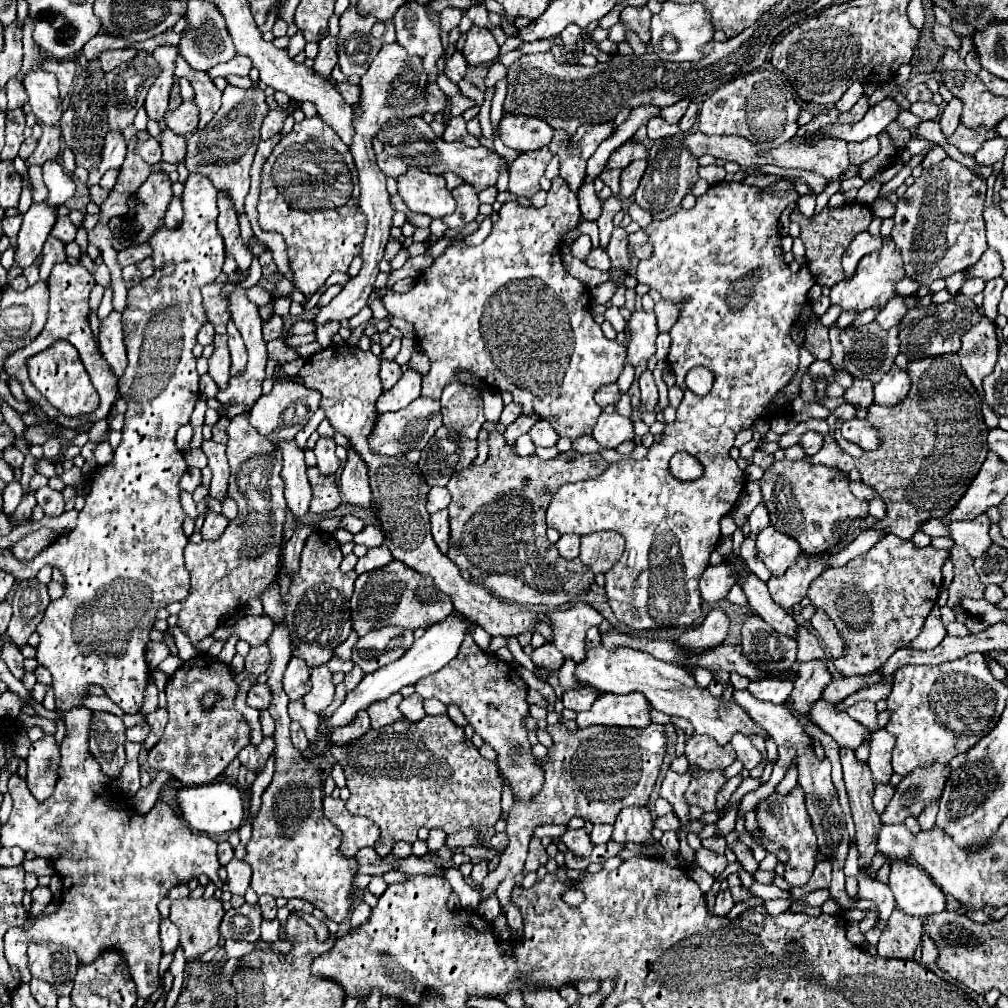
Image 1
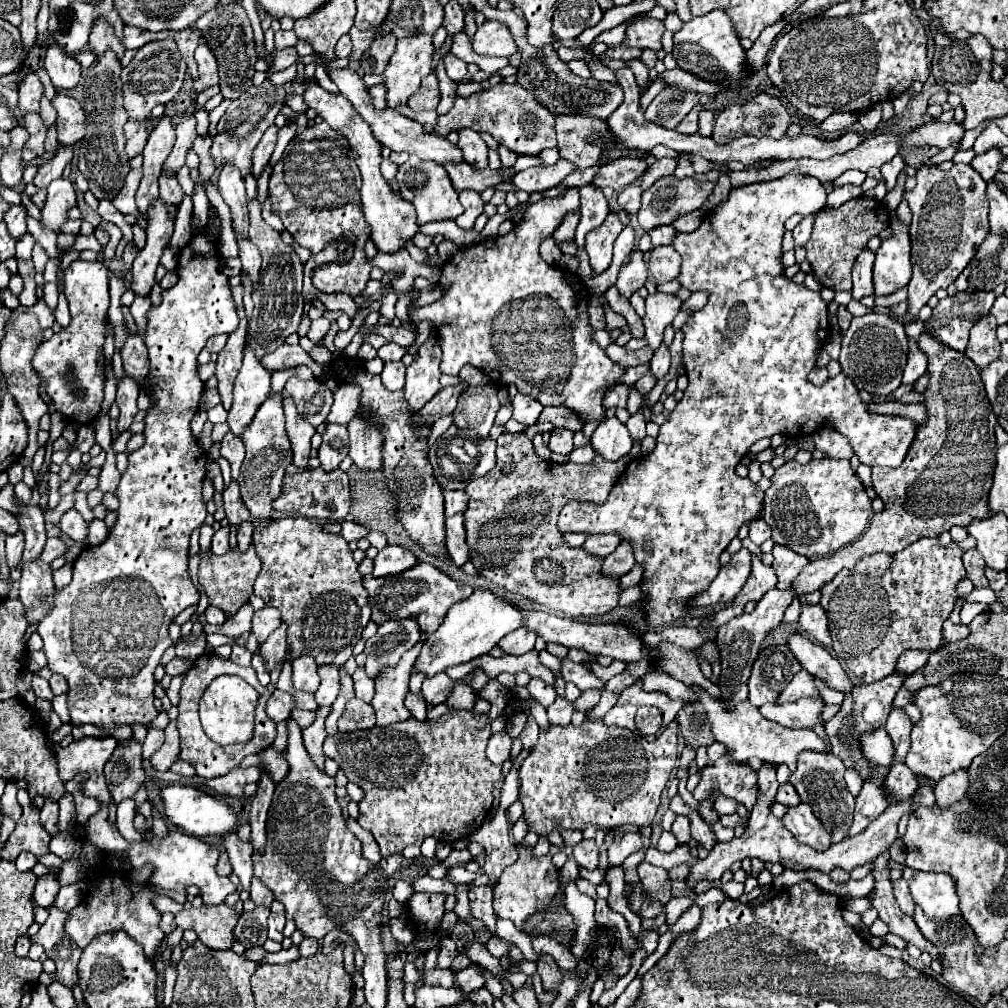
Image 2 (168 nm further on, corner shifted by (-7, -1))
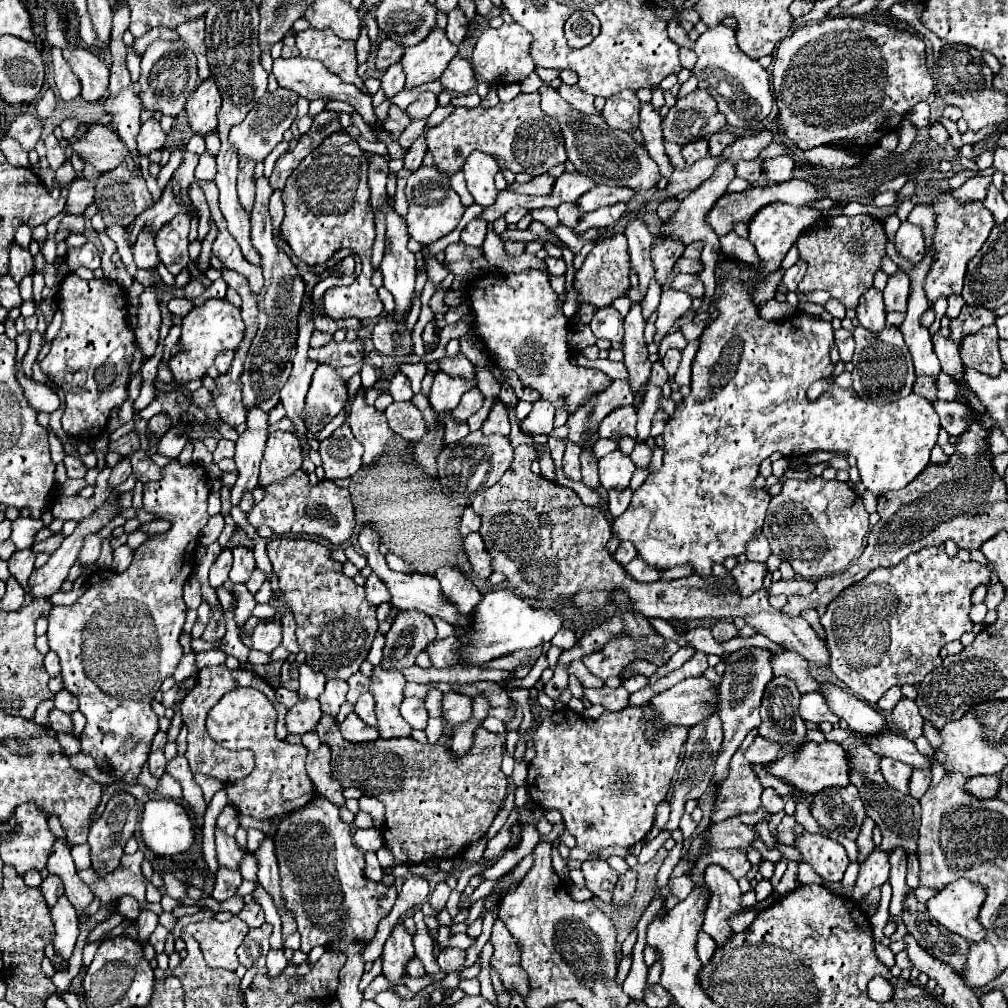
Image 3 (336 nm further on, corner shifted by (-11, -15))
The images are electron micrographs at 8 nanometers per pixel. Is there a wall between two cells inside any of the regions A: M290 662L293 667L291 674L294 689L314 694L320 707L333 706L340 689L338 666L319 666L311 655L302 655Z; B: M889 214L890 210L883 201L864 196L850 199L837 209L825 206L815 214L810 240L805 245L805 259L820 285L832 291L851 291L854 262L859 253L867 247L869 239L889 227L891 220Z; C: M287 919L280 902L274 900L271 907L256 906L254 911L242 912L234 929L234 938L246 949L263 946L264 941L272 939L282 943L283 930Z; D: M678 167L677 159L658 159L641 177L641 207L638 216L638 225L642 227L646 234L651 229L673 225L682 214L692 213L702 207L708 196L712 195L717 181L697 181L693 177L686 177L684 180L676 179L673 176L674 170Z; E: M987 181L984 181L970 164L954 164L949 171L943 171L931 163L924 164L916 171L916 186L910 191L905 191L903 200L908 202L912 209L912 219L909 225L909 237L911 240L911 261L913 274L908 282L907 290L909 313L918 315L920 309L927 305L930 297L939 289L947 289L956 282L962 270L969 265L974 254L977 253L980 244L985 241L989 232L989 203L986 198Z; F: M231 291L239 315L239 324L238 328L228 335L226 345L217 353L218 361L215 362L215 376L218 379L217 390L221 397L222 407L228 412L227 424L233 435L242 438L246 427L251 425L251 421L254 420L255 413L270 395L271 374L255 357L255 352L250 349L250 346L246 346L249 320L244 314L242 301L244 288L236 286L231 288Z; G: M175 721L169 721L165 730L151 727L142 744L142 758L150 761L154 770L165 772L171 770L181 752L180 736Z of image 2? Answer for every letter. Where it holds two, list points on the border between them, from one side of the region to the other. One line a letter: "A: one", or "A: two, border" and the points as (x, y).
A: two, border (319, 666), (316, 670), (319, 676), (319, 684), (313, 693)
B: one
C: two, border (269, 908), (266, 919), (267, 938)
D: two, border (672, 176), (663, 176), (643, 190)
E: one
F: two, border (246, 346), (243, 349), (241, 365), (234, 378), (233, 400), (229, 412)
G: two, border (165, 730), (164, 740), (151, 755), (150, 760)

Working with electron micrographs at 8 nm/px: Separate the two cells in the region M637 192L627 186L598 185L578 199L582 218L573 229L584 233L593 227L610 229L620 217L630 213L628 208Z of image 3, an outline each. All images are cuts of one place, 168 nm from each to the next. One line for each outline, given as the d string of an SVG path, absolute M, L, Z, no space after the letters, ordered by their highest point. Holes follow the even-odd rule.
M598 185L578 199L578 206L585 213L597 211L602 207L612 207L616 203L630 205L637 192L627 186Z
M616 203L616 205L612 207L602 207L594 212L583 212L578 225L573 229L576 233L584 233L584 231L593 227L605 227L610 229L617 221L619 221L620 217L630 213L628 208L631 207L626 203Z

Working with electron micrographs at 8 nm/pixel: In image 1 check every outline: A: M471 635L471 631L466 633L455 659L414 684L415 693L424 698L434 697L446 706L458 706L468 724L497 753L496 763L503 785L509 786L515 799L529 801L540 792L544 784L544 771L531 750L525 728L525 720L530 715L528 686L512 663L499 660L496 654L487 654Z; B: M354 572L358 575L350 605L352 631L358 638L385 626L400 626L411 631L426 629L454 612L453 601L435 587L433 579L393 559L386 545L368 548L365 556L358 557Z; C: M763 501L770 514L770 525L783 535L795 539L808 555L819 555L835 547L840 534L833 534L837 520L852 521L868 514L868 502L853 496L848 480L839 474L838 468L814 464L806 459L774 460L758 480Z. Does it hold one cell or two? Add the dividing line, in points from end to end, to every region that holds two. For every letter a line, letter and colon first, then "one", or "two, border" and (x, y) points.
A: one
B: two, border (393, 559), (389, 563), (358, 575)
C: one

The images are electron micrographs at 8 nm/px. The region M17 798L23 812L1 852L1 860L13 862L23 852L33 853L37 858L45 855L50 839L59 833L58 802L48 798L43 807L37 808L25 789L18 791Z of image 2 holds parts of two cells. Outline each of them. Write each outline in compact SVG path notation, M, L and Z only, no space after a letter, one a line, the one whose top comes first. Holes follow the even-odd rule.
M27 790L18 791L17 798L22 806L22 815L16 827L8 837L1 860L13 861L23 852L33 853L37 858L49 852L50 834L42 826L39 815L40 808L33 805Z
M45 799L45 805L40 808L39 819L44 826L44 829L50 834L50 838L58 835L58 813L59 807L58 802L53 801L53 799Z

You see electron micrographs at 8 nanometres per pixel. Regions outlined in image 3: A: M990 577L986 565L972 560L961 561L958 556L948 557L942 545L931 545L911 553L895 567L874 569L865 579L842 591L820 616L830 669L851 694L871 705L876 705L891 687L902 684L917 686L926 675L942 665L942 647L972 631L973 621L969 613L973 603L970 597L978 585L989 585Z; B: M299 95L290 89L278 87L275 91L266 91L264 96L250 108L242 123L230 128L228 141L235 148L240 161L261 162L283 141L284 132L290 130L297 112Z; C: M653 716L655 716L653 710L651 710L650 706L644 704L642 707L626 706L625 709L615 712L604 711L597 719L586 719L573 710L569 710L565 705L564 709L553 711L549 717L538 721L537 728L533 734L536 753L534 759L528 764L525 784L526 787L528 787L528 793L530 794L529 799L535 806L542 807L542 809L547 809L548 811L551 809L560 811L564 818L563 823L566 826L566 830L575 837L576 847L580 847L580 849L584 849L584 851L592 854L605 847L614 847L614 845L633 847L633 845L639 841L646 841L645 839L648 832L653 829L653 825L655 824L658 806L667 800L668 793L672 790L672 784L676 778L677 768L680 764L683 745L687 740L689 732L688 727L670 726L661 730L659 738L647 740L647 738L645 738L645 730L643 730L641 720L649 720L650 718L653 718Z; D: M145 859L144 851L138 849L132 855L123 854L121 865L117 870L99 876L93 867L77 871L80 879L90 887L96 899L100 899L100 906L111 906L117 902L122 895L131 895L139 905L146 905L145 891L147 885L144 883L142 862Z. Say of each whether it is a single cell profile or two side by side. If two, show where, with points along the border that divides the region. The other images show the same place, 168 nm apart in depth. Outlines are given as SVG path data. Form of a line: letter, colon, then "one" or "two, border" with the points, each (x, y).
A: one
B: one
C: one
D: one

